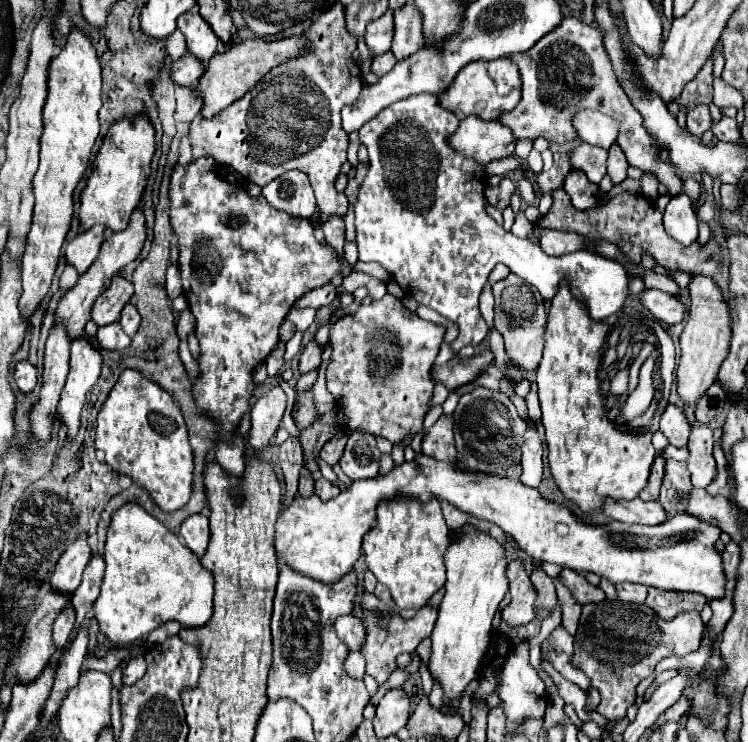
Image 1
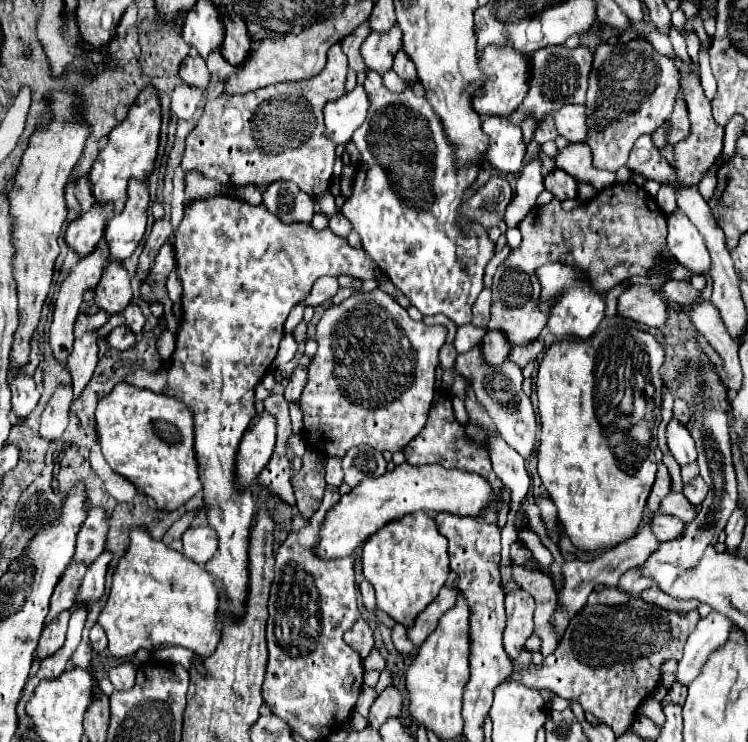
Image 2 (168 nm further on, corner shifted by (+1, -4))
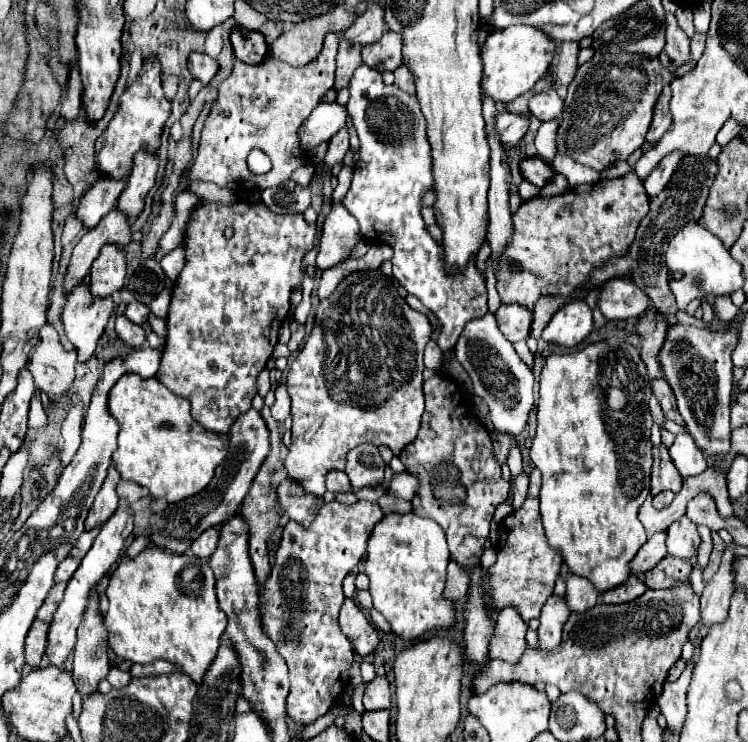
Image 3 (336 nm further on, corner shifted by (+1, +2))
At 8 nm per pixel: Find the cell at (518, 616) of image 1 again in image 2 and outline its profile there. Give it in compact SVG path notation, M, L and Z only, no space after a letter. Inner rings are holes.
M514 588L506 594L506 630L504 648L512 660L524 648L526 638L534 632L534 598L522 588Z

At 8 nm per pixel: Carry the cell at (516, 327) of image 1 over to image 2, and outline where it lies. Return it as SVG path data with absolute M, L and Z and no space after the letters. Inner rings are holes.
M628 180L624 184L614 182L610 188L598 192L586 206L574 206L572 210L564 210L560 200L552 200L546 206L534 206L530 214L520 222L522 232L522 244L520 248L512 250L510 256L498 266L494 274L494 286L492 286L492 320L490 330L502 330L506 334L506 340L512 346L520 344L532 344L540 332L546 326L546 314L538 308L538 296L540 296L540 284L536 278L536 268L540 268L546 262L564 262L574 264L586 270L592 284L600 292L608 292L626 278L632 276L648 276L656 272L658 268L672 270L676 266L674 256L668 252L666 246L666 216L658 208L656 200L636 182Z

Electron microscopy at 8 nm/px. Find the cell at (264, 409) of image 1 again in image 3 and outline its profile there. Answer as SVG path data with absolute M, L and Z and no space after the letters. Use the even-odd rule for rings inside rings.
M250 408L248 412L240 414L236 418L236 422L232 424L228 454L226 454L224 462L218 466L218 472L214 474L210 486L192 498L186 498L176 504L168 504L168 508L162 514L154 512L150 516L150 526L146 530L146 536L150 540L148 548L156 546L160 550L184 554L190 548L190 544L204 530L208 530L212 526L220 526L220 524L228 522L232 516L236 516L242 506L242 500L246 498L250 484L252 484L254 476L258 474L262 462L266 460L268 452L270 452L270 434L268 434L266 422L262 420L258 410Z

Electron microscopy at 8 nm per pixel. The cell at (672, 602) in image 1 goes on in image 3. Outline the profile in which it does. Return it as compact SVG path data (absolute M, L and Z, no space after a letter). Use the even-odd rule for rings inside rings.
M666 554L662 562L658 562L652 570L646 570L642 576L644 584L656 590L656 588L670 588L674 586L674 582L688 582L690 570L692 570L690 560Z

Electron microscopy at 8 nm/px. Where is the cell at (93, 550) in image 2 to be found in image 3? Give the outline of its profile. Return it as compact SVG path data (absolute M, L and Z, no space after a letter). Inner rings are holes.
M110 466L106 482L102 484L102 490L96 494L94 504L88 512L88 518L86 518L86 528L88 530L106 522L106 518L110 518L110 514L114 514L114 510L118 508L118 494L116 494L118 480L120 480L118 470L114 466Z

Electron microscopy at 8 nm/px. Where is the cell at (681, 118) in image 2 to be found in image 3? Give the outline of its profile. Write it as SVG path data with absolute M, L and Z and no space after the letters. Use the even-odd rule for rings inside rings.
M666 86L654 106L654 116L652 116L652 124L646 132L646 142L654 144L668 128L670 128L670 110L668 110L668 102L670 102L670 86Z

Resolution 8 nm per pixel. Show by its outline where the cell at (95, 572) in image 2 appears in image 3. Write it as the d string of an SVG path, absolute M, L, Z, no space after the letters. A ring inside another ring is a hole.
M120 500L120 506L118 510L102 524L102 530L100 534L96 536L92 548L88 550L88 554L84 556L82 564L78 566L78 570L74 572L74 576L68 580L68 588L66 588L66 594L64 594L64 600L60 602L56 614L54 614L54 620L48 628L48 644L46 644L46 656L50 660L52 666L56 668L62 668L64 662L68 660L72 648L74 648L74 642L76 642L76 628L78 628L78 622L82 620L82 610L86 608L86 602L88 602L88 594L90 590L98 584L98 580L110 570L110 566L118 560L120 556L120 550L124 546L124 540L130 536L132 532L132 510L128 506L126 500Z

